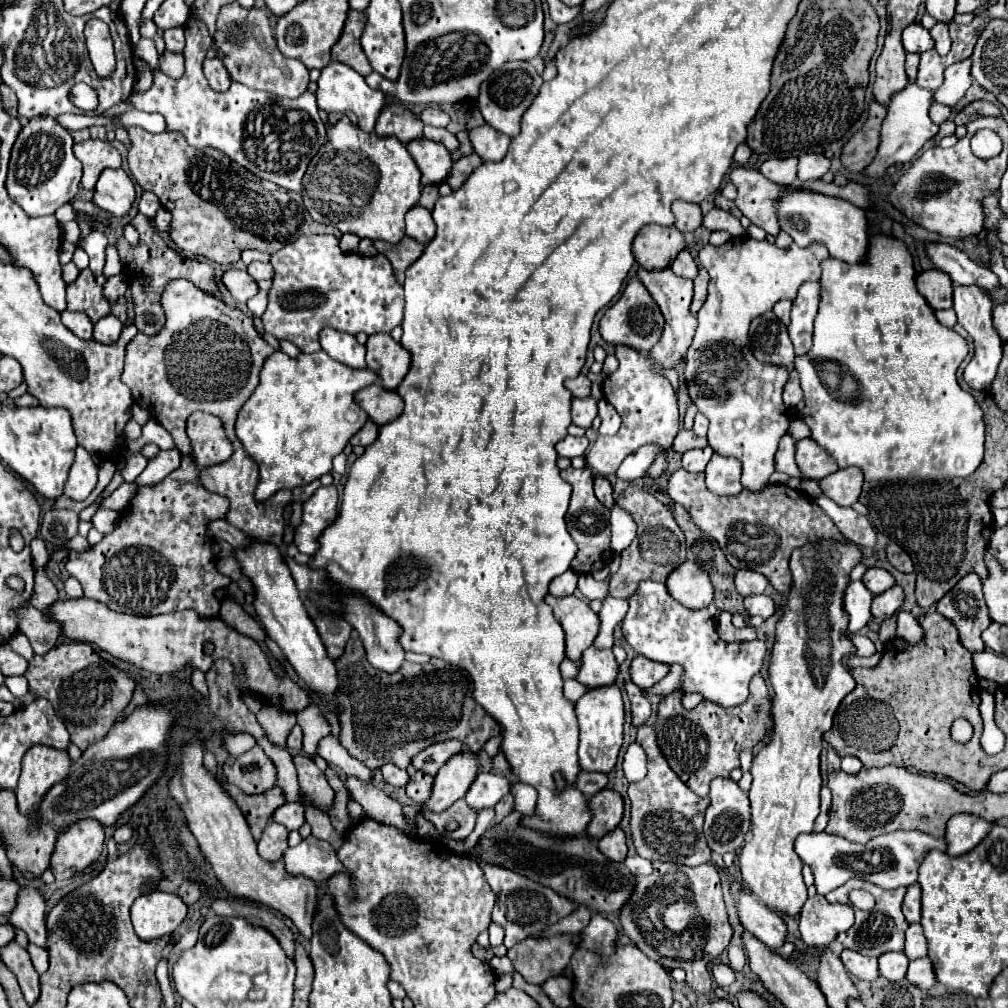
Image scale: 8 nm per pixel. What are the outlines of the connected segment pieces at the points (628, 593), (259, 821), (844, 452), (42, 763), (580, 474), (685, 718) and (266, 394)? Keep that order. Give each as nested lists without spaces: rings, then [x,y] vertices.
[[[628,487],[618,497],[618,505],[622,509],[626,509],[638,525],[638,537],[634,539],[634,543],[628,549],[622,551],[622,567],[610,579],[610,595],[618,597],[618,599],[628,599],[636,593],[638,583],[644,579],[664,583],[668,579],[668,575],[686,561],[686,541],[684,541],[684,533],[680,531],[678,523],[674,521],[672,513],[670,513],[670,509],[664,503],[660,503],[650,491],[640,489],[640,487]]]
[[[226,783],[224,787],[232,795],[232,799],[238,803],[238,807],[242,809],[242,813],[244,813],[256,841],[260,839],[262,829],[268,825],[272,813],[286,803],[284,791],[278,785],[274,785],[272,789],[268,789],[268,791],[260,793],[260,795],[246,795],[236,785],[230,785],[230,783]]]
[[[872,237],[870,239],[870,249],[864,265],[850,265],[844,261],[828,259],[822,265],[822,301],[820,309],[814,321],[814,345],[808,357],[796,357],[794,367],[800,373],[800,385],[804,389],[804,403],[806,409],[800,413],[800,417],[808,423],[812,429],[812,439],[824,447],[838,463],[838,467],[858,467],[862,469],[866,481],[880,481],[880,479],[908,479],[908,477],[922,477],[922,479],[946,479],[946,477],[968,477],[972,475],[978,465],[982,463],[984,455],[984,435],[986,435],[986,425],[982,419],[982,409],[976,403],[976,399],[964,391],[958,381],[956,381],[956,369],[968,355],[966,341],[954,333],[952,329],[940,325],[934,317],[934,311],[930,305],[926,305],[924,297],[916,291],[914,285],[916,273],[912,265],[912,255],[906,251],[906,245],[898,239],[892,237]]]
[[[34,745],[22,757],[22,773],[16,787],[18,811],[26,817],[38,813],[40,801],[52,789],[52,785],[64,781],[70,771],[70,757],[66,751],[52,749],[48,745]]]
[[[566,469],[562,471],[562,479],[572,485],[572,499],[570,507],[566,513],[566,525],[572,535],[572,539],[578,545],[578,555],[572,561],[574,571],[598,571],[606,567],[612,559],[612,549],[610,549],[610,509],[604,507],[596,497],[592,489],[594,475],[590,469]]]
[[[756,673],[750,681],[748,701],[736,707],[722,707],[712,701],[702,701],[696,709],[686,711],[680,703],[680,693],[670,693],[658,707],[656,713],[656,733],[658,745],[670,763],[672,771],[700,797],[710,791],[710,781],[714,777],[730,777],[730,771],[740,767],[738,755],[742,751],[752,751],[766,733],[774,729],[770,713],[770,695],[766,681]]]
[[[276,351],[264,361],[260,371],[260,383],[240,409],[236,421],[238,439],[260,467],[260,481],[256,487],[258,501],[266,501],[280,489],[294,489],[308,485],[314,479],[320,479],[322,475],[332,471],[332,459],[344,451],[350,437],[356,435],[368,421],[364,409],[360,409],[354,403],[354,393],[378,381],[376,375],[378,373],[372,369],[352,369],[344,363],[332,361],[332,357],[328,357],[328,353],[324,351],[312,355],[300,353],[294,359],[282,351]]]

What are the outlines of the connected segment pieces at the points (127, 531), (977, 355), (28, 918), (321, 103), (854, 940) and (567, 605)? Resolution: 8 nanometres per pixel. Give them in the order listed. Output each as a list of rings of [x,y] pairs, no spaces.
[[[202,411],[192,413],[192,417],[188,419],[188,437],[194,447],[194,457],[184,455],[182,465],[176,471],[172,471],[164,481],[160,481],[160,485],[140,487],[136,497],[128,505],[128,509],[122,513],[118,527],[112,533],[104,535],[104,539],[98,545],[90,547],[82,553],[70,551],[66,571],[82,583],[84,595],[88,599],[100,601],[114,611],[136,613],[136,615],[138,613],[160,615],[160,613],[182,611],[182,609],[196,609],[198,613],[208,615],[208,617],[218,615],[220,603],[216,601],[214,591],[218,587],[228,587],[230,579],[226,575],[216,573],[214,581],[210,585],[204,585],[204,573],[216,571],[216,567],[214,567],[216,555],[212,551],[212,539],[206,533],[206,527],[208,527],[208,521],[224,519],[224,515],[228,511],[228,499],[206,491],[198,481],[198,473],[204,467],[230,459],[234,449],[220,425],[220,419],[214,415],[202,413]]]
[[[974,285],[954,287],[954,311],[956,311],[958,323],[968,331],[968,335],[974,341],[974,357],[968,363],[968,367],[964,369],[964,381],[972,389],[984,389],[984,391],[990,389],[990,385],[996,377],[1000,357],[1002,357],[1002,339],[998,337],[998,333],[992,325],[992,309],[994,309],[994,303],[984,289],[974,287]]]
[[[20,885],[16,907],[8,915],[10,923],[24,929],[28,939],[40,947],[46,947],[46,921],[44,921],[44,897],[36,887]]]
[[[332,61],[330,65],[326,65],[322,69],[322,75],[318,79],[316,97],[318,97],[318,107],[322,111],[326,111],[326,113],[352,111],[358,117],[358,127],[362,131],[366,131],[366,133],[372,133],[374,131],[378,113],[384,107],[384,93],[382,91],[368,87],[362,75],[358,75],[352,67],[348,67],[344,63],[336,63],[336,61]]]
[[[856,877],[856,879],[846,881],[846,883],[840,885],[838,889],[830,891],[830,893],[826,895],[826,899],[828,899],[830,903],[846,903],[846,905],[850,905],[850,901],[848,901],[848,891],[852,891],[852,889],[856,889],[856,887],[870,891],[870,893],[876,897],[876,907],[874,907],[872,911],[854,909],[854,913],[856,913],[856,923],[854,923],[848,931],[840,933],[838,941],[840,941],[844,947],[854,949],[854,951],[858,951],[858,953],[864,953],[864,955],[868,955],[868,957],[880,957],[880,955],[886,953],[886,951],[902,951],[902,949],[904,949],[904,931],[906,931],[908,923],[906,923],[906,919],[904,919],[904,915],[902,915],[900,905],[902,905],[902,897],[904,897],[904,893],[906,893],[906,887],[898,887],[898,889],[890,889],[890,891],[888,891],[888,889],[880,889],[880,887],[872,885],[872,883]]]
[[[546,595],[546,603],[552,607],[554,617],[566,633],[566,657],[578,661],[584,649],[588,649],[598,635],[598,615],[590,609],[586,601],[574,595],[560,599]]]

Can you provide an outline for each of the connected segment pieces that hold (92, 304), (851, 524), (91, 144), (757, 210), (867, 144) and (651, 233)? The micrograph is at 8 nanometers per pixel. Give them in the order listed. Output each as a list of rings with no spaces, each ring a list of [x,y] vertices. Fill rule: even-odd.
[[[82,269],[78,279],[68,285],[68,309],[86,313],[94,323],[110,313],[110,303],[90,269]]]
[[[820,495],[820,499],[816,497],[814,503],[828,517],[832,517],[832,521],[844,533],[846,539],[854,541],[860,547],[874,547],[876,545],[876,533],[864,515],[856,513],[852,507],[840,507],[830,497],[824,497],[824,495]]]
[[[88,139],[82,143],[74,145],[74,155],[82,161],[84,165],[84,175],[82,175],[82,187],[84,189],[94,189],[98,175],[106,167],[120,167],[120,153],[112,147],[108,141],[100,139]]]
[[[734,167],[730,173],[732,183],[738,189],[736,207],[758,227],[770,235],[778,235],[780,225],[776,217],[776,199],[784,185],[772,183],[762,177],[760,171],[750,167]]]
[[[872,101],[868,121],[860,129],[860,133],[856,133],[856,137],[852,137],[846,143],[846,147],[840,155],[840,159],[848,171],[860,173],[874,161],[878,145],[880,145],[880,125],[882,125],[884,117],[886,117],[886,105]]]
[[[646,225],[634,239],[632,251],[640,267],[648,271],[666,269],[684,249],[684,237],[676,227]]]

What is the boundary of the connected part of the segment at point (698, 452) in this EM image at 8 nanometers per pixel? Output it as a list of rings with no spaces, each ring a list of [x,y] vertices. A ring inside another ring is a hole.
[[[702,447],[702,449],[690,449],[682,455],[682,467],[686,471],[692,471],[692,473],[702,473],[712,457],[712,447]]]

